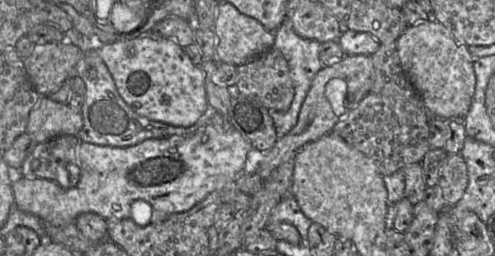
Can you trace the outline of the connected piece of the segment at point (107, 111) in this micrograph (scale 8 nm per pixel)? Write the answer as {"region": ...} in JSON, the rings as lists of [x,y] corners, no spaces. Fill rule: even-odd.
{"region":[[[95,48],[85,52],[75,66],[75,74],[80,76],[86,86],[86,96],[81,110],[83,126],[78,133],[80,141],[111,147],[129,147],[147,139],[165,138],[171,135],[191,134],[211,123],[216,109],[208,105],[205,113],[189,127],[175,126],[151,120],[134,112],[117,91],[114,79]]]}

